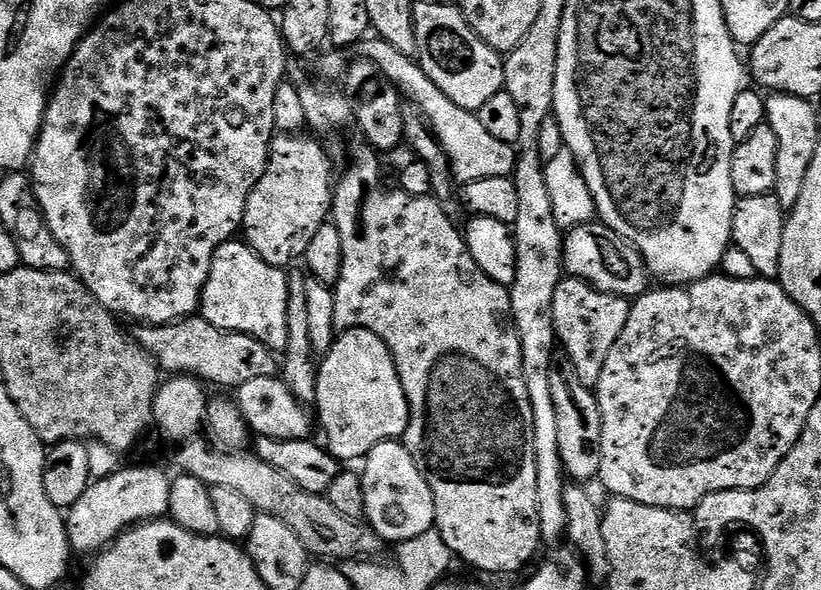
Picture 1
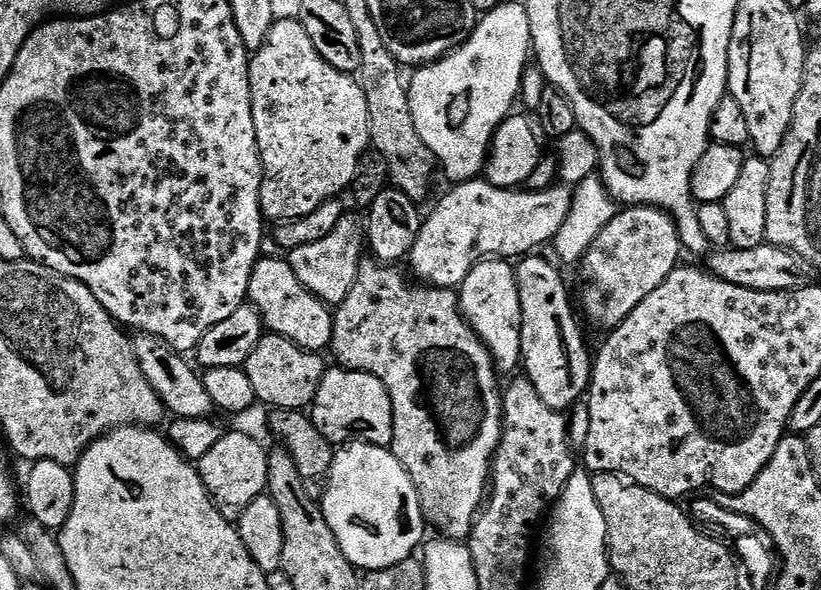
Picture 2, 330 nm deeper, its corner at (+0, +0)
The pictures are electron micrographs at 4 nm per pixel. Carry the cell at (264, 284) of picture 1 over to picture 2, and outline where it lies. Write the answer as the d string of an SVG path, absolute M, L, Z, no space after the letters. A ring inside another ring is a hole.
M287 259L257 260L250 274L247 303L255 308L269 333L285 336L307 352L323 353L332 342L332 317L329 305L324 304L302 282L288 265Z

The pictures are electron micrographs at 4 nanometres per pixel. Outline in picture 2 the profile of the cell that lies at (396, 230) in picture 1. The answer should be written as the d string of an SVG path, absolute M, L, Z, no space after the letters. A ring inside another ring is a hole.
M365 258L360 262L360 269L354 278L354 286L350 286L350 294L346 294L343 302L335 305L332 317L332 342L330 352L336 355L335 363L341 368L349 368L355 372L365 372L371 376L377 376L386 386L392 403L394 414L394 438L390 445L392 455L398 458L398 462L410 474L414 486L420 495L420 509L424 511L424 519L429 525L437 528L437 533L443 534L449 540L467 541L472 533L472 522L480 511L486 493L490 488L490 477L492 474L492 459L496 456L498 442L502 438L504 429L504 402L502 399L502 384L496 381L498 369L496 361L488 353L488 348L478 338L475 330L466 323L464 315L460 313L460 301L457 293L450 288L433 288L421 286L419 283L408 284L409 277L400 273L401 269L380 263L375 258Z

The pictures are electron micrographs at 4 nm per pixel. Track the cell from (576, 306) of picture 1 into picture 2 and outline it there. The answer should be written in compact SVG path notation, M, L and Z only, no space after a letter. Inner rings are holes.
M628 206L617 211L606 230L594 238L582 261L588 289L584 292L584 312L592 324L603 330L618 327L649 294L681 263L682 245L676 221L660 208Z

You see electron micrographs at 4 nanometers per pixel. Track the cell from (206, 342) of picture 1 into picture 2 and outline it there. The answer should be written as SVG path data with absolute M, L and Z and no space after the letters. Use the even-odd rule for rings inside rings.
M265 334L261 336L254 354L245 362L243 370L254 386L254 394L262 405L269 404L269 409L295 408L307 409L318 394L318 386L326 371L325 357L319 352L307 352L285 336Z

